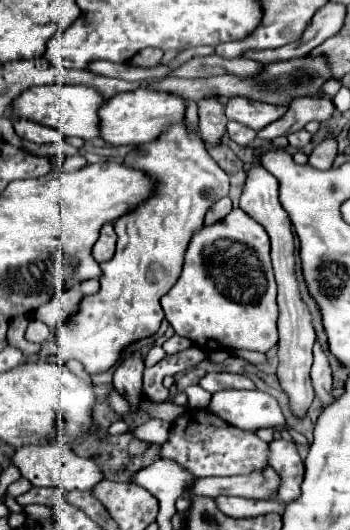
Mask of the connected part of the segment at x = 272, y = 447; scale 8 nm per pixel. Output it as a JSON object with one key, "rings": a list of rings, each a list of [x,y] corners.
{"rings":[[[275,440],[269,442],[269,466],[281,474],[279,500],[293,502],[301,494],[301,482],[305,476],[305,464],[297,452],[295,442]]]}

